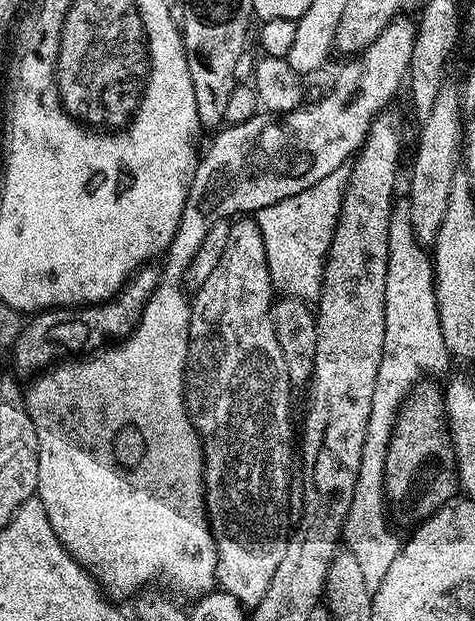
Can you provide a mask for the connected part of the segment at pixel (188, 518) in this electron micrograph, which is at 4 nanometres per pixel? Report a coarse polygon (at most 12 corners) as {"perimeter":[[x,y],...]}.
{"perimeter":[[394,19],[319,103],[201,152],[134,332],[25,388],[48,525],[111,600],[216,587],[181,282],[219,221],[350,163]]}

